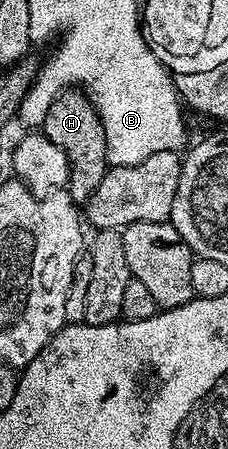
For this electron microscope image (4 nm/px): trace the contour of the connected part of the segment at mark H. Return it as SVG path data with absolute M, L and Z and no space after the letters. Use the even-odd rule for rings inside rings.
M84 90L63 91L55 97L55 101L51 101L51 109L47 109L47 117L43 124L43 133L48 139L55 141L55 145L59 145L63 153L67 153L69 166L67 190L74 203L84 205L95 193L95 189L99 189L99 181L103 181L105 172L110 168L105 130Z

